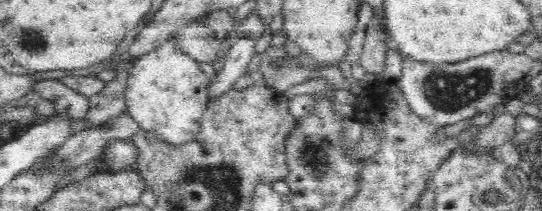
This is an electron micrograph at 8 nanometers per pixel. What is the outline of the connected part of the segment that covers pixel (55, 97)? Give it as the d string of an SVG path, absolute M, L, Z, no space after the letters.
M39 80L37 84L33 84L32 90L35 90L43 101L49 100L58 114L70 114L72 118L83 119L89 112L89 97L56 80Z

